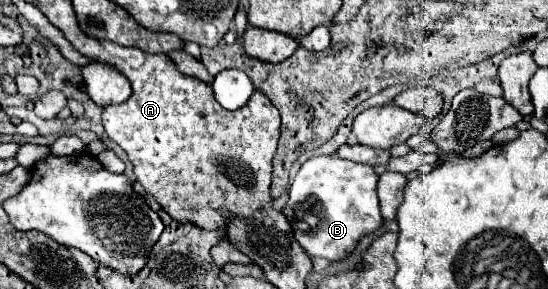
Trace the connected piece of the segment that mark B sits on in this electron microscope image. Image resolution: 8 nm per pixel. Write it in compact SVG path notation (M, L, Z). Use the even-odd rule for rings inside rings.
M336 154L306 160L288 190L290 198L282 210L304 252L330 262L344 260L362 236L376 232L382 220L376 184L378 174L368 164L342 160Z

